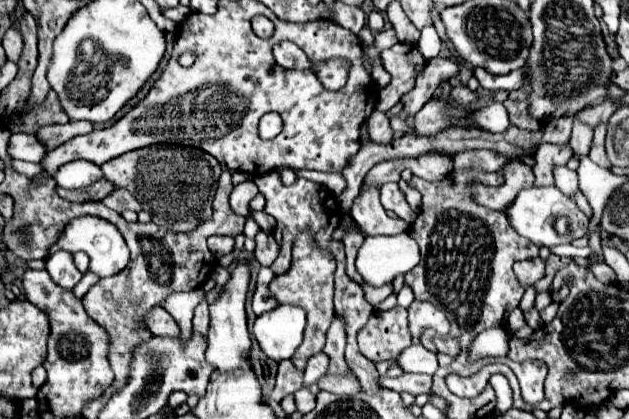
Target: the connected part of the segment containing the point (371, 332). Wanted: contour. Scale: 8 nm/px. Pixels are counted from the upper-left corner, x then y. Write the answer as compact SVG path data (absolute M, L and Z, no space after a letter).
M397 306L387 312L375 312L357 334L359 350L365 358L379 362L399 358L411 346L407 310Z

